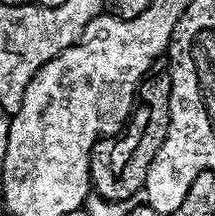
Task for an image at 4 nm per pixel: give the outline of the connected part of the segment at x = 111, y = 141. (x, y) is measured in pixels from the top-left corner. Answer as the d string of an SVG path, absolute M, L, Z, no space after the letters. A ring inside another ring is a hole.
M155 63L135 89L135 106L125 127L114 138L100 138L91 151L91 187L94 195L105 200L127 200L144 191L149 166L165 142L171 111L171 73L162 63Z

